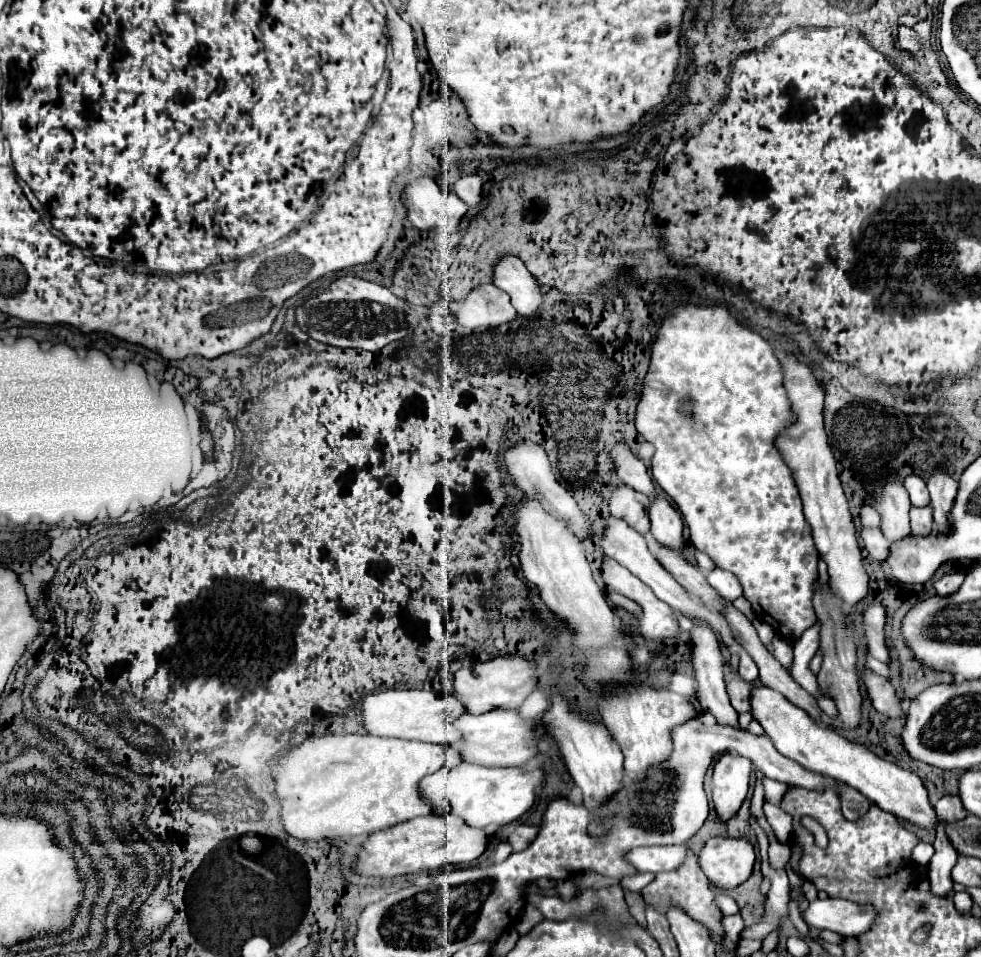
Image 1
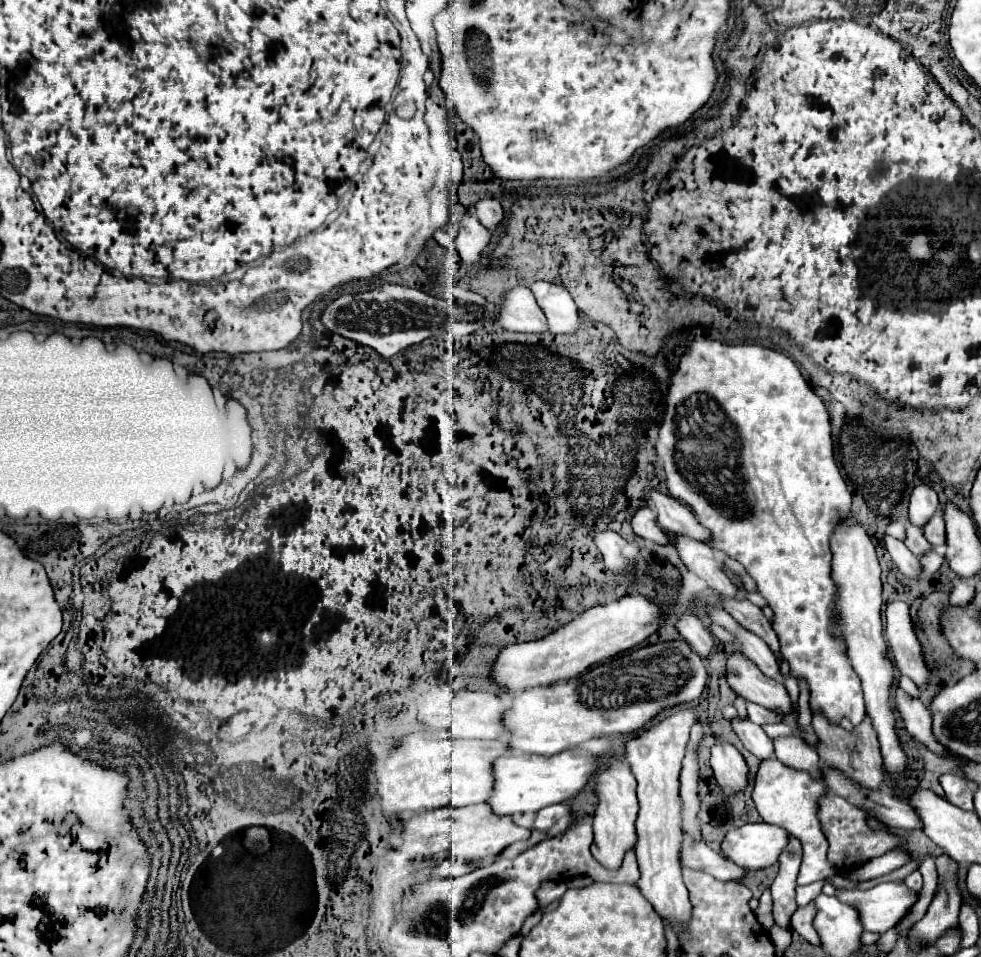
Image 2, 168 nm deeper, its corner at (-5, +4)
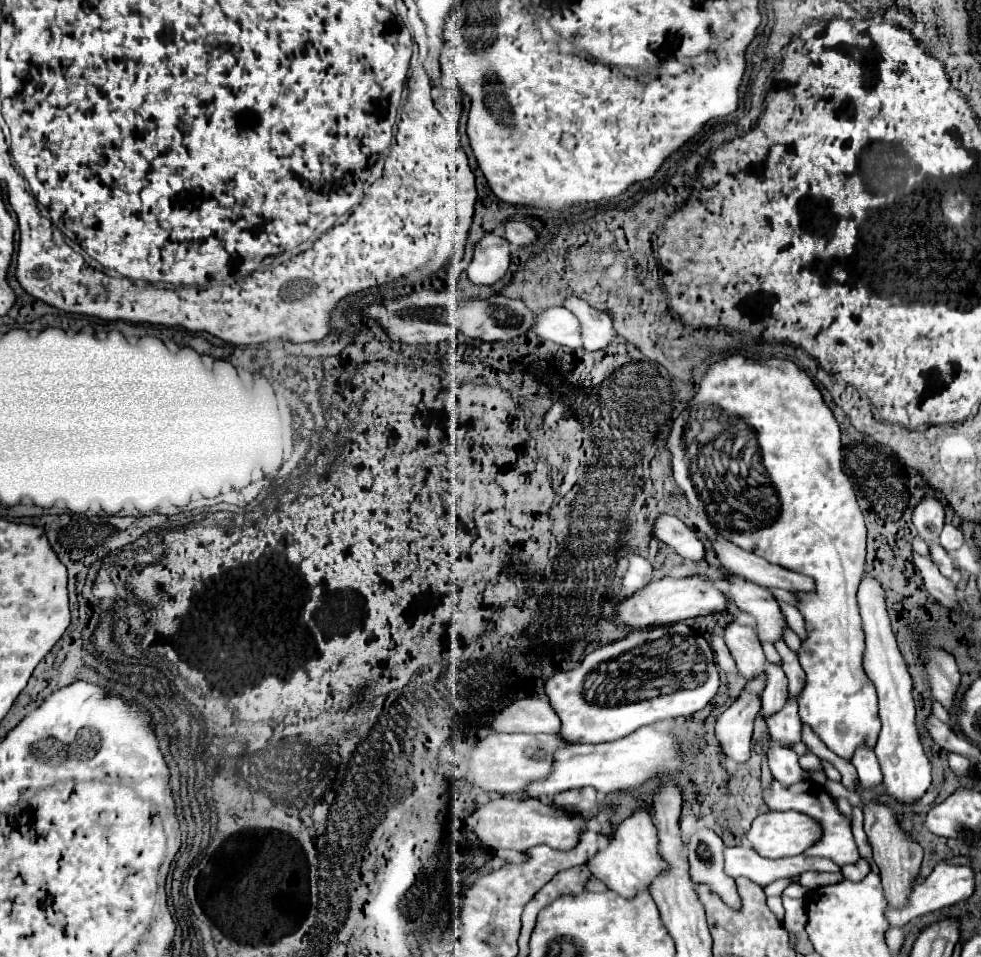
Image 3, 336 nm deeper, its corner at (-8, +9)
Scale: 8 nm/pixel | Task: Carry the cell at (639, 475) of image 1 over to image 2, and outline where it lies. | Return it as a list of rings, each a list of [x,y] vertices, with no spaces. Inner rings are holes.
[[[650,489],[648,495],[650,495],[650,505],[656,509],[658,523],[664,531],[688,533],[690,537],[708,541],[708,531],[698,525],[696,517],[690,513],[690,509],[684,503],[660,493],[658,489]]]

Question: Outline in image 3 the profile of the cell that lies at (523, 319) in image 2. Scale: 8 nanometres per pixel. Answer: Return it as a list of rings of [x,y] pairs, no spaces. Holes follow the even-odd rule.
[[[551,308],[539,314],[539,324],[533,328],[537,336],[569,346],[569,348],[583,348],[581,338],[581,324],[573,312],[567,308]]]

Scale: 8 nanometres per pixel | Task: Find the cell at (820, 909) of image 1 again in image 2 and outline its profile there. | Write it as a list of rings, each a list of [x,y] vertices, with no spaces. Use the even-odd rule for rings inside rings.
[[[878,883],[872,889],[854,889],[854,891],[838,891],[838,899],[850,907],[854,907],[860,915],[864,931],[884,933],[892,929],[918,901],[918,893],[910,891],[904,883]]]

